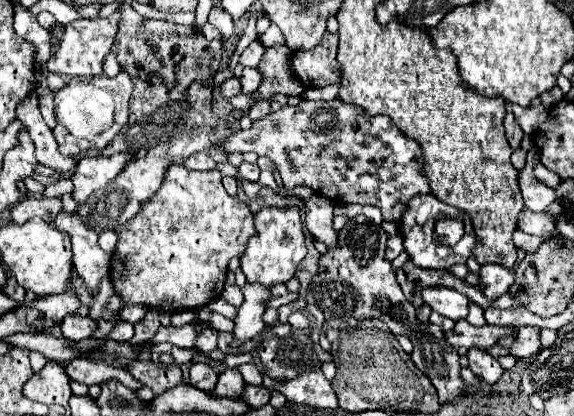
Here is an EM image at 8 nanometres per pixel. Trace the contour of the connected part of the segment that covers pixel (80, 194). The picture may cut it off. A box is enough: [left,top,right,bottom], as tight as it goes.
[73,152,135,204]

